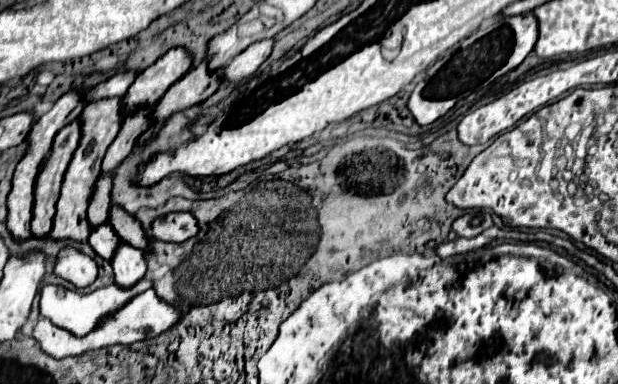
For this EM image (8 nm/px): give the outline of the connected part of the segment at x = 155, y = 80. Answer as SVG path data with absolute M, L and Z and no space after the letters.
M172 48L170 52L166 52L166 56L158 58L158 62L154 62L150 68L142 70L138 74L138 78L134 80L134 84L130 86L130 90L124 96L124 112L130 114L134 112L134 108L138 106L146 106L146 104L154 104L162 98L162 94L182 76L190 70L190 60L184 64L184 58L180 56L188 56L190 52L186 52L186 48Z

